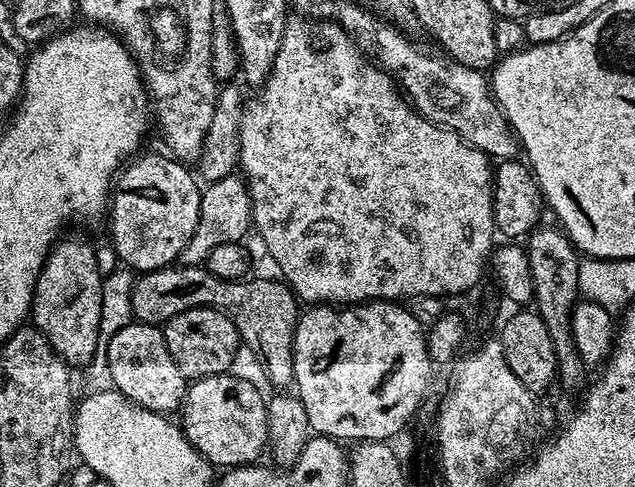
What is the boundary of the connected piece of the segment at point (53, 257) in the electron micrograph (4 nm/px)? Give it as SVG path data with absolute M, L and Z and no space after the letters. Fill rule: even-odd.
M61 239L59 243L53 247L48 254L48 260L44 263L44 269L40 271L40 277L36 283L36 289L32 295L32 310L30 313L30 320L35 327L40 329L40 333L50 342L50 346L55 350L60 357L63 358L65 364L75 366L75 364L88 364L96 356L96 347L101 347L102 336L100 340L100 319L104 316L104 280L100 277L100 268L96 265L96 252L84 240L64 240Z

